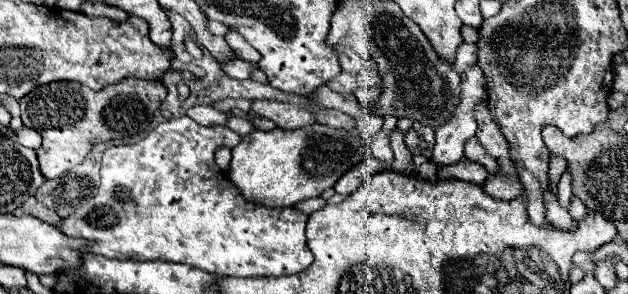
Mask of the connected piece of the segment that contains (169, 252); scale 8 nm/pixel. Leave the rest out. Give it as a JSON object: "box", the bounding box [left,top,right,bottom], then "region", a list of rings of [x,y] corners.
{"box":[59,116,313,278],"region":[[[189,116],[165,120],[145,140],[127,146],[111,146],[101,160],[99,192],[81,208],[65,218],[59,230],[69,238],[83,238],[89,244],[81,250],[107,258],[165,260],[199,268],[217,276],[263,278],[291,276],[313,264],[305,242],[307,214],[297,208],[257,208],[245,204],[241,194],[225,180],[215,164],[213,152],[219,146],[237,146],[241,136],[227,126],[199,126]]]}

